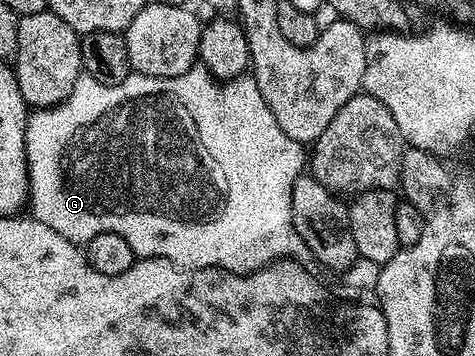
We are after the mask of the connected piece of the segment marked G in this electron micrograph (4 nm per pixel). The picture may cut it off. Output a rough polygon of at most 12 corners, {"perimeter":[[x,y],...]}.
{"perimeter":[[83,73],[30,218],[247,275],[308,258],[309,155],[250,74]]}

